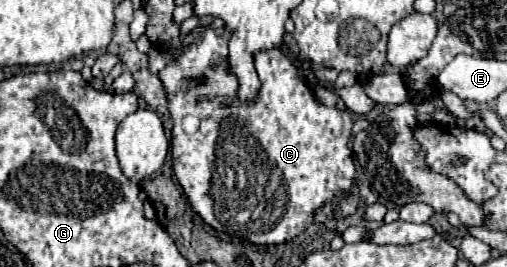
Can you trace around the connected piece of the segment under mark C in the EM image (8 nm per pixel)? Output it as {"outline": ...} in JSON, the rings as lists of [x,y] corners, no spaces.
{"outline":[[[205,28],[201,30],[195,40],[181,50],[181,54],[177,54],[161,72],[159,72],[159,80],[163,84],[165,90],[165,98],[167,98],[167,108],[171,112],[173,118],[173,138],[171,138],[171,156],[173,156],[173,170],[175,176],[179,180],[179,184],[183,186],[185,196],[189,198],[193,210],[215,230],[221,232],[239,232],[241,236],[245,236],[249,242],[253,244],[279,244],[279,242],[289,242],[295,236],[299,236],[313,220],[313,212],[323,206],[325,202],[329,202],[333,196],[341,196],[343,192],[349,192],[349,188],[355,182],[355,166],[353,166],[353,156],[351,150],[347,146],[349,138],[351,138],[351,114],[347,110],[337,110],[337,108],[327,108],[323,106],[319,100],[315,100],[313,90],[307,86],[307,82],[303,82],[303,78],[299,78],[299,70],[297,66],[279,50],[279,48],[271,48],[271,50],[259,50],[253,58],[255,58],[255,70],[259,74],[259,82],[261,88],[255,96],[255,100],[251,104],[243,104],[239,98],[239,80],[233,74],[231,66],[229,66],[229,38],[231,38],[231,30],[229,28]]]}

